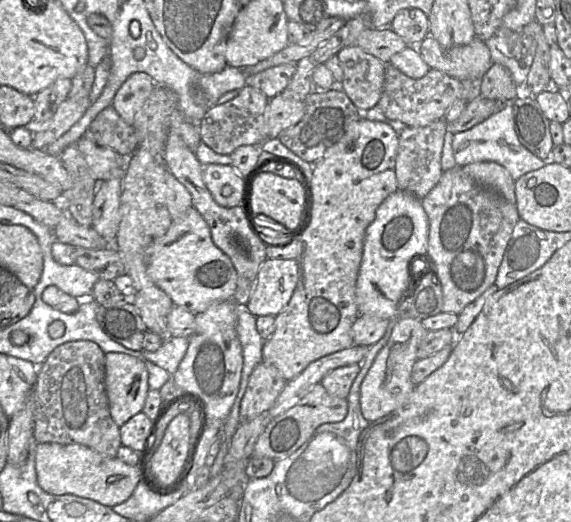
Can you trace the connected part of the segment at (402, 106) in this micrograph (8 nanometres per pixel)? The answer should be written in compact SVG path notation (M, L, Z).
M386 63L383 89L376 106L390 120L400 121L409 127L424 127L444 119L446 111L458 98L465 98L465 88L456 78L437 69L429 69L422 78L412 79Z

